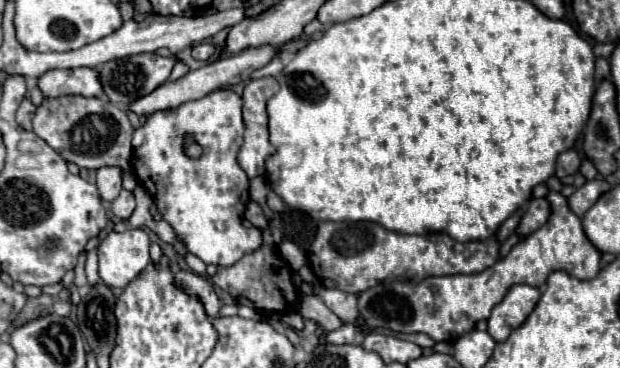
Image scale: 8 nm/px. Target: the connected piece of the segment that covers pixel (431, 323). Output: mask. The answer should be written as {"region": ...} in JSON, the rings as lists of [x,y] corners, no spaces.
{"region":[[[560,192],[548,194],[550,218],[548,222],[518,242],[506,258],[496,262],[478,274],[454,274],[454,276],[430,276],[418,284],[412,282],[380,282],[378,286],[364,290],[358,296],[358,318],[354,322],[342,322],[338,330],[328,332],[326,342],[330,344],[362,344],[364,336],[376,328],[392,332],[424,332],[436,342],[452,340],[454,336],[466,334],[476,322],[488,320],[490,310],[502,302],[510,286],[528,284],[542,286],[550,272],[564,270],[580,280],[590,280],[600,270],[600,250],[586,238],[580,218],[568,210],[566,198]]]}

